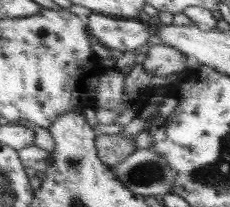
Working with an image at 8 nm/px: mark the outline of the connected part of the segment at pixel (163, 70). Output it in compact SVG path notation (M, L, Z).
M155 44L147 49L144 66L154 76L178 76L189 67L189 56L167 44Z

